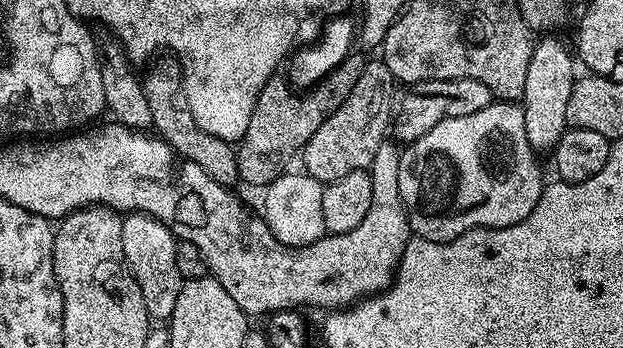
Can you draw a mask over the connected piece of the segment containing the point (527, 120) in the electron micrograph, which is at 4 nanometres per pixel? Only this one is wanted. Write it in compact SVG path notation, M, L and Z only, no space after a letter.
M542 37L535 42L532 61L528 61L528 77L524 81L524 93L520 100L528 141L538 153L549 152L567 131L568 97L572 97L576 78L574 72L576 59L571 48L569 51L560 40L546 38L550 37Z

